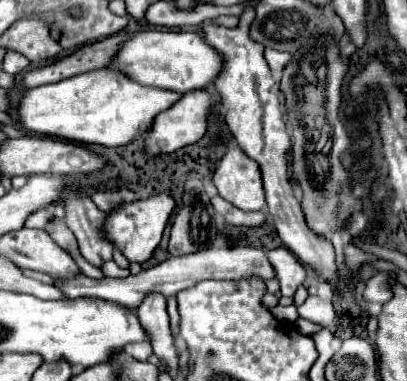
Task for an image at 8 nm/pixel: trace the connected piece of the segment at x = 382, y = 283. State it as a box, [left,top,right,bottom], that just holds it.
[361,272,391,304]

